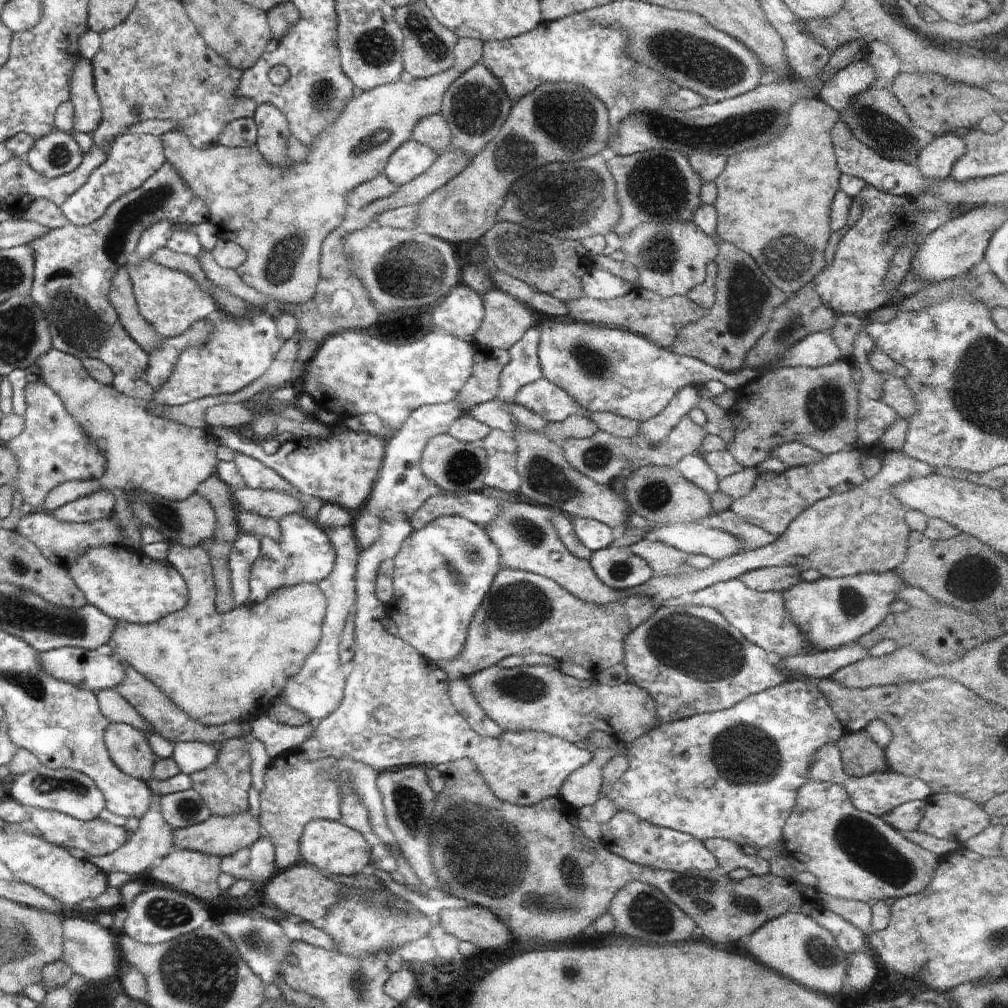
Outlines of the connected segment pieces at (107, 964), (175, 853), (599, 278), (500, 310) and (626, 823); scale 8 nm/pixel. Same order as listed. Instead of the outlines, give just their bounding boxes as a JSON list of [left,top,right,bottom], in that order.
[[61,917,120,982],[148,849,223,902],[581,268,634,301],[472,288,534,351],[600,811,718,871]]

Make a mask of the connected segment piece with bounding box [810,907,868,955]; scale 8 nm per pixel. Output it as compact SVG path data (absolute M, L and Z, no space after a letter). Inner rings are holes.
M822 907L819 911L814 911L810 916L834 936L838 946L847 955L868 947L865 936L859 928L856 928L853 924L850 924L827 907Z

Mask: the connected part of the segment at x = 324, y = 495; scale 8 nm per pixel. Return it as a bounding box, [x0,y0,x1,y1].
[209,427,386,514]

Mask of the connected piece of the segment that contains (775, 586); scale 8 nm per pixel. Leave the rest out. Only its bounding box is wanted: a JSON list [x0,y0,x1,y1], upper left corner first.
[739,566,802,591]

